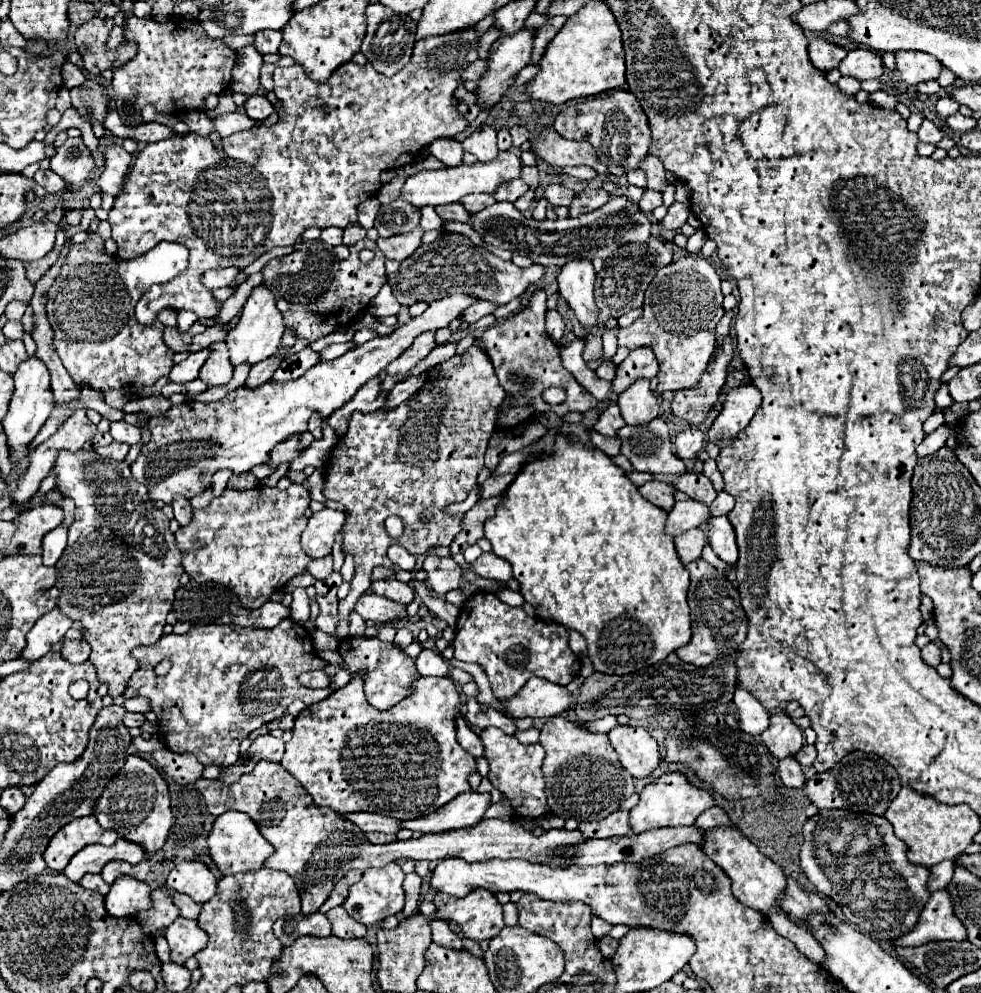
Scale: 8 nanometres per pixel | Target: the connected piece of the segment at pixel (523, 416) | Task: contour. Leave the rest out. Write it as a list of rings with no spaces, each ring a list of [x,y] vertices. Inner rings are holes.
[[[538,288],[532,294],[530,304],[524,310],[512,314],[504,322],[490,326],[484,332],[480,332],[480,330],[474,332],[474,342],[482,346],[482,350],[488,354],[490,362],[494,364],[496,376],[500,378],[500,386],[506,390],[506,394],[512,396],[508,410],[504,410],[504,414],[500,414],[500,418],[498,418],[500,430],[512,430],[518,424],[526,424],[530,414],[540,414],[540,412],[556,412],[558,416],[564,416],[568,412],[580,412],[582,414],[582,412],[592,410],[598,404],[596,398],[592,398],[592,394],[588,394],[576,382],[576,378],[572,378],[572,374],[562,366],[562,360],[558,356],[558,346],[544,332],[544,316],[546,316],[546,294],[542,288]],[[512,374],[534,378],[534,382],[530,382],[530,394],[528,396],[524,396],[522,392],[518,392],[518,394],[512,392],[514,390],[512,386],[516,386],[516,382],[512,382]],[[548,386],[560,386],[566,390],[566,400],[560,406],[548,406],[542,400],[542,392]]]

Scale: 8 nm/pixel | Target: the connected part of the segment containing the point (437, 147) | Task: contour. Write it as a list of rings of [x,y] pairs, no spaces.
[[[438,138],[430,144],[430,154],[436,156],[446,166],[460,166],[464,150],[462,150],[462,144],[456,140]]]

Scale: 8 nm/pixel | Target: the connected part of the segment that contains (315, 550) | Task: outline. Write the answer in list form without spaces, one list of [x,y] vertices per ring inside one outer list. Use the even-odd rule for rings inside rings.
[[[324,508],[310,516],[306,530],[302,532],[302,548],[310,558],[324,558],[332,552],[334,536],[344,524],[344,514],[332,508]]]

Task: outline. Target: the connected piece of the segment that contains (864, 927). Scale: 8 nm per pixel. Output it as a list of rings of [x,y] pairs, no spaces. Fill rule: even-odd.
[[[822,810],[804,824],[800,866],[818,892],[840,904],[850,924],[874,940],[892,940],[906,934],[930,898],[926,880],[930,870],[906,858],[906,844],[894,834],[884,816]]]

